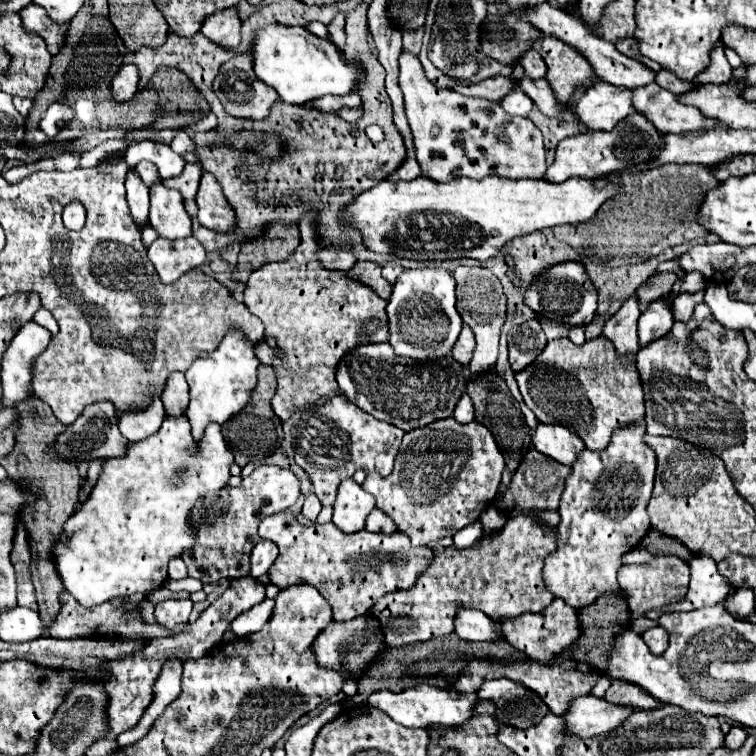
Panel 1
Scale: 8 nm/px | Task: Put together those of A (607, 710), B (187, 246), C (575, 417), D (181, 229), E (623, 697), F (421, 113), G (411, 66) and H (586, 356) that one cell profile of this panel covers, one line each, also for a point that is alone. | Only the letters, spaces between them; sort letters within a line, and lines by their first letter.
A
B
C H
D
E
F G

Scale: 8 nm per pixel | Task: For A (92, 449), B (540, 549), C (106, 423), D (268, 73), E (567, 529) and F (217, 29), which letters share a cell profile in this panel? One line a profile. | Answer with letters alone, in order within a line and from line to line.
A C
B
D
E
F

